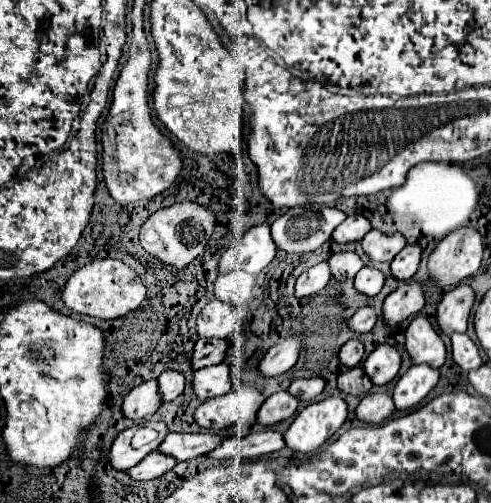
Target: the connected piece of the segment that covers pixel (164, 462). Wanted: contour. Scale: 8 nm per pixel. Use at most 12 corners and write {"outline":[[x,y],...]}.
{"outline":[[154,450],[130,468],[134,480],[160,478],[176,464],[174,456]]}

